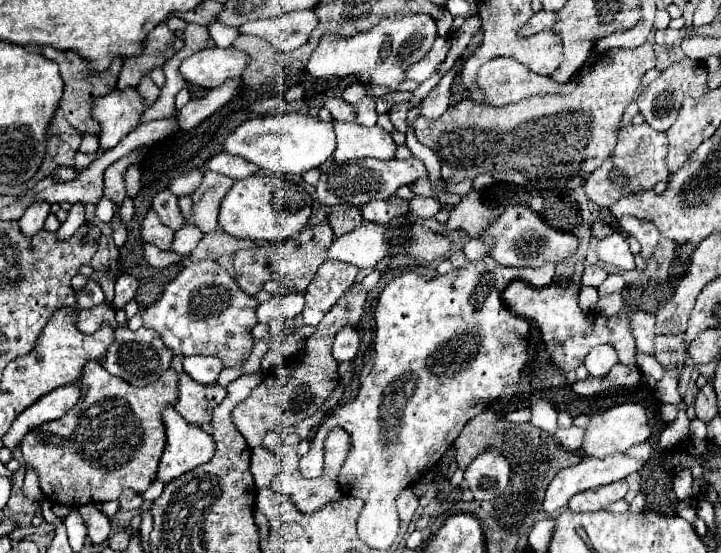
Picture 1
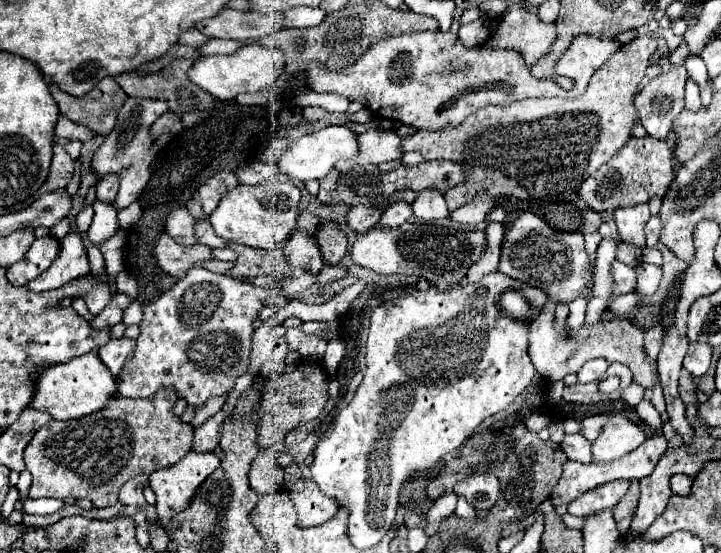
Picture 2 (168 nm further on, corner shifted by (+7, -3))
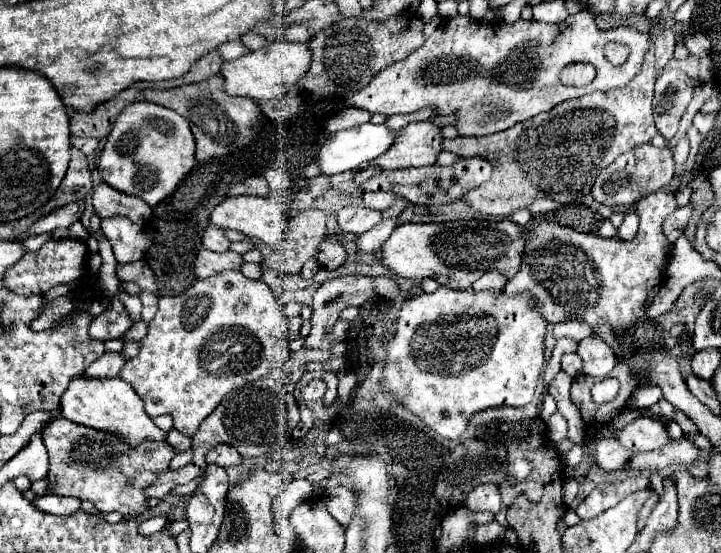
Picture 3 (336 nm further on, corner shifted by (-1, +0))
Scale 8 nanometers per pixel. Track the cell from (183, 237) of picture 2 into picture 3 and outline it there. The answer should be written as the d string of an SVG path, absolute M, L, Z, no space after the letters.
M212 222L206 226L206 232L202 234L202 246L214 252L224 252L230 246L230 240L222 234L220 228L216 228Z

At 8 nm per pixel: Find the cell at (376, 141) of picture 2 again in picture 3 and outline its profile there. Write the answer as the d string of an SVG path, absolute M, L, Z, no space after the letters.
M414 122L400 128L394 136L392 148L378 156L372 164L386 170L410 168L410 166L432 166L438 152L442 150L440 128L432 122Z

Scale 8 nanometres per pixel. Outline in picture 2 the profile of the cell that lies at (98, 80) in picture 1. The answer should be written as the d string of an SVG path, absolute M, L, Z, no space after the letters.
M114 79L100 81L88 95L72 97L64 95L58 87L50 87L54 101L62 115L68 115L74 123L84 123L98 131L98 135L108 135L116 125L118 111L128 95L124 95L122 87Z

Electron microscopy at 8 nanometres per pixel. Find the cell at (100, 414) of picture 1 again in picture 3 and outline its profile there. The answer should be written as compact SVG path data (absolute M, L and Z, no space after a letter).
M60 416L46 424L42 440L50 458L48 476L52 476L52 484L48 484L48 494L90 500L100 512L116 510L126 518L146 510L148 496L142 488L154 480L156 472L168 468L170 460L178 454L166 440L144 440L140 448L128 448L124 440L116 440L116 436L108 436L108 432L96 432L96 428L84 428Z

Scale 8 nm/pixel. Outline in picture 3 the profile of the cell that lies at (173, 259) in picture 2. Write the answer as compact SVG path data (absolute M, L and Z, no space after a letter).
M198 248L196 258L192 262L192 270L196 278L208 278L222 270L240 270L242 256L236 252L212 252L206 248Z

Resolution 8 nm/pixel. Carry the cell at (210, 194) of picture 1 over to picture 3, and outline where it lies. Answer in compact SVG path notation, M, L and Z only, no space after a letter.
M250 176L242 182L232 184L232 188L228 188L228 196L240 196L240 194L252 194L252 196L268 196L270 188L268 182L262 176Z

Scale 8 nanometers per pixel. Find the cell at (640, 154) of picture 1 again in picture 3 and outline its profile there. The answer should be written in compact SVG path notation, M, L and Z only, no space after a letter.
M642 144L642 146L632 148L626 154L618 156L610 166L606 166L598 174L598 178L592 186L592 196L594 196L594 200L598 200L600 204L606 204L606 206L636 204L646 194L652 194L652 192L668 186L672 176L674 176L674 158L672 158L670 146L656 148L652 144Z

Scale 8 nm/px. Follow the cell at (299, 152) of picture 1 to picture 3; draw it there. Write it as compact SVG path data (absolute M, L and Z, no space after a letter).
M368 122L368 124L356 126L356 128L348 128L348 130L340 130L340 132L330 134L324 140L324 144L320 146L314 162L320 166L320 172L326 176L340 174L346 170L356 170L362 162L372 162L380 154L384 154L390 148L392 140L394 140L394 132L388 130L384 124L370 124Z

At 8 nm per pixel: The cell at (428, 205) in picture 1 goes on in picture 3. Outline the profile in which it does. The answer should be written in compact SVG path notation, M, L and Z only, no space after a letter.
M388 218L388 220L382 220L380 224L376 224L376 228L364 232L358 236L356 240L356 248L360 252L376 252L382 242L394 232L394 228L398 226L398 218Z

